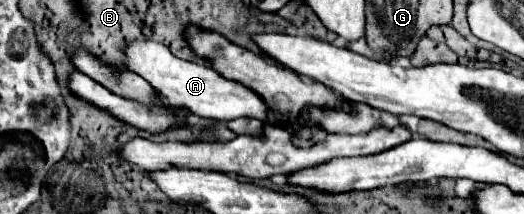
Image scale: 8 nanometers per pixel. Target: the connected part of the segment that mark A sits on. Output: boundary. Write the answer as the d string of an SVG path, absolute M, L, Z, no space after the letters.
M132 41L124 49L124 65L128 71L144 77L152 89L156 91L158 99L172 107L172 109L188 109L192 115L208 117L216 121L232 121L238 117L256 117L268 123L268 107L266 103L248 87L228 81L216 71L212 71L206 65L190 63L184 59L178 59L170 53L170 49L156 41Z

